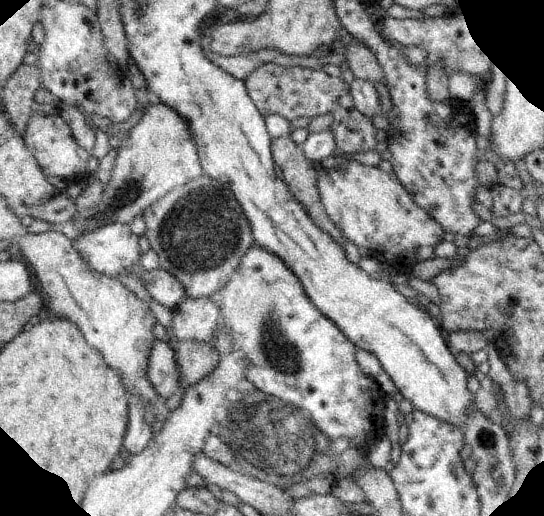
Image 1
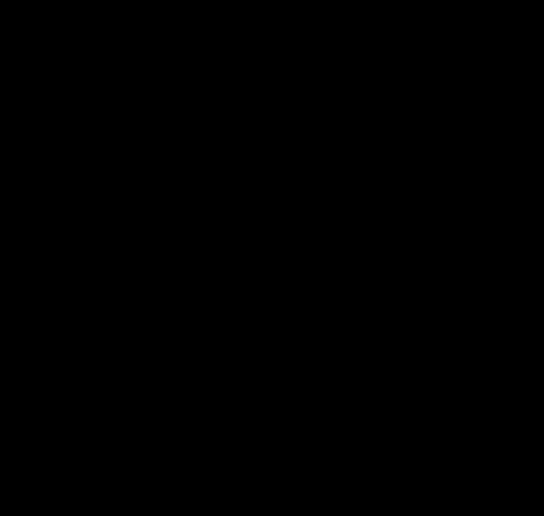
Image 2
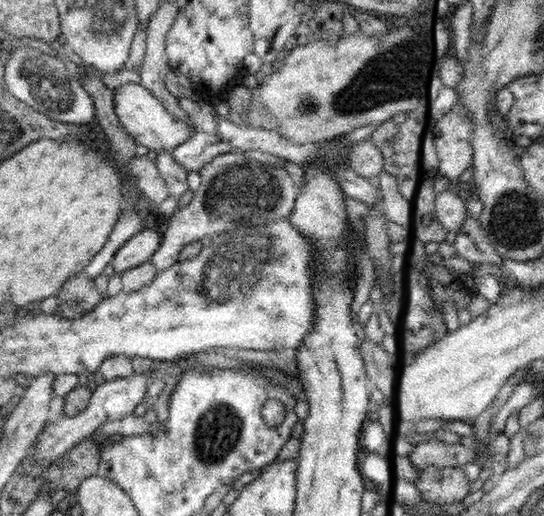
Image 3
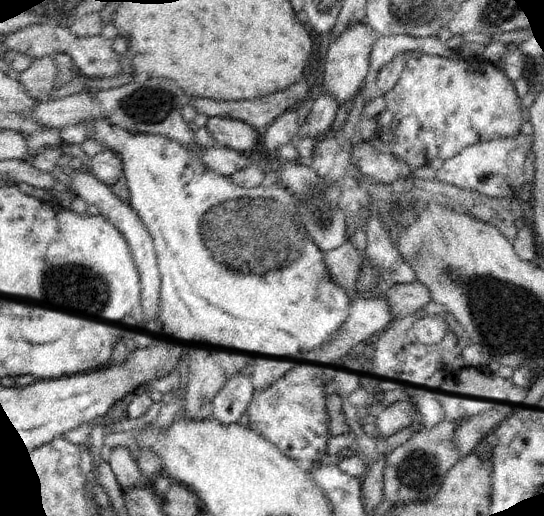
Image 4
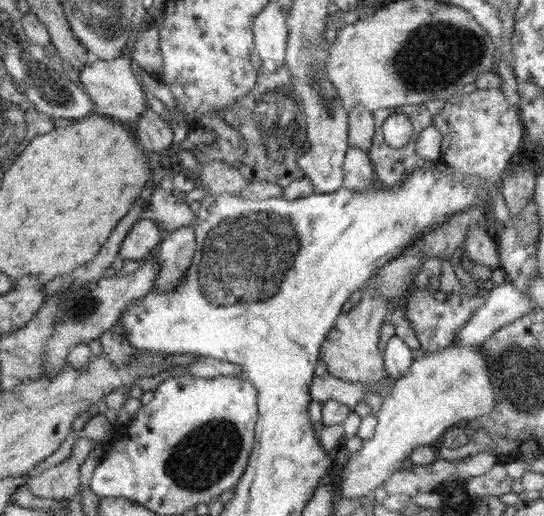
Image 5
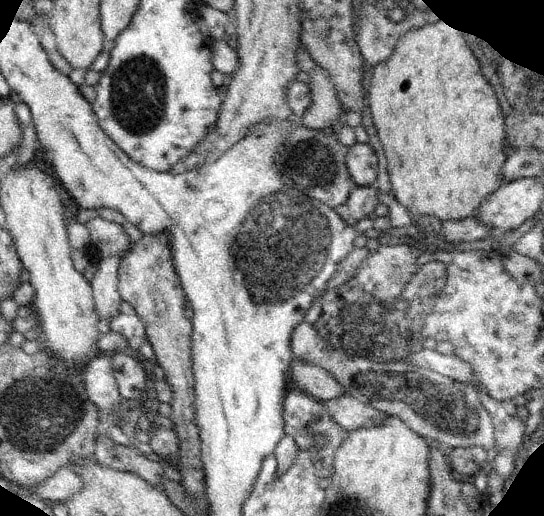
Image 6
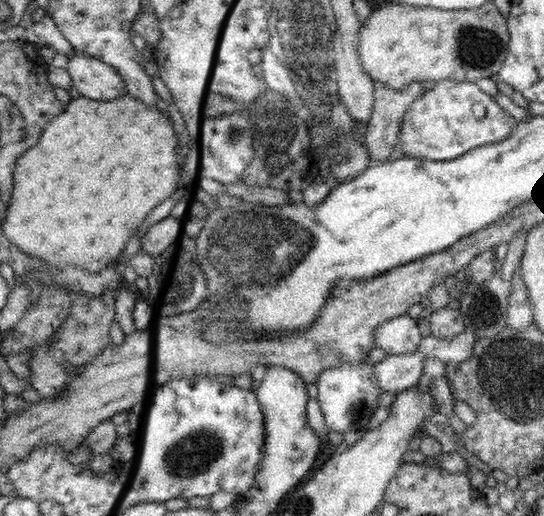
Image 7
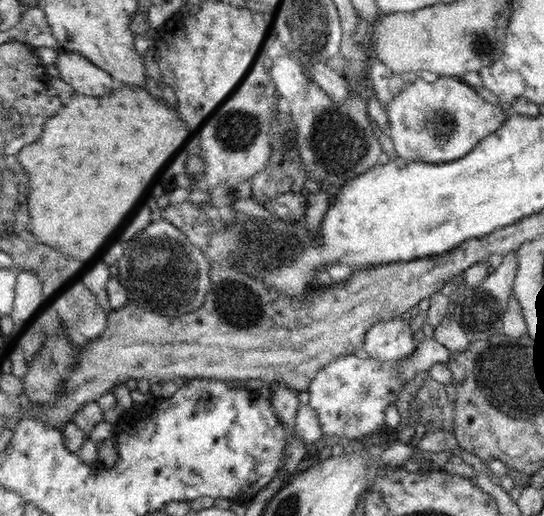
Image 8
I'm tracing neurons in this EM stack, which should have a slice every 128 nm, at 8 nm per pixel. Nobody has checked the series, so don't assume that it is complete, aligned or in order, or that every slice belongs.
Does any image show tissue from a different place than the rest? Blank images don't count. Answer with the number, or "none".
none

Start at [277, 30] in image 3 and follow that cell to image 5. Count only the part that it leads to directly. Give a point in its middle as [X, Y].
[272, 27]

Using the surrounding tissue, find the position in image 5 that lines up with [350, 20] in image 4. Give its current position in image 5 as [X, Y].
[91, 82]

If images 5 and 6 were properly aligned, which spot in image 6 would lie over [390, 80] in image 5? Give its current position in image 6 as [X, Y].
[360, 453]

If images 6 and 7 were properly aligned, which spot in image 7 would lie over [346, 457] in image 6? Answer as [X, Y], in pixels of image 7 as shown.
[394, 88]

